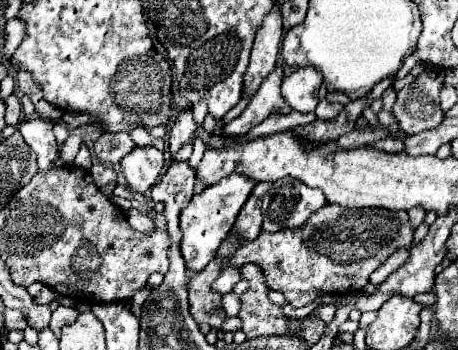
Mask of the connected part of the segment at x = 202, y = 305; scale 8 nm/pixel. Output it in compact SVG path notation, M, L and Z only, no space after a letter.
M229 234L227 240L223 240L215 260L211 260L211 264L207 264L207 268L203 268L203 272L197 272L191 276L191 280L187 284L189 312L197 324L209 324L211 328L217 328L217 330L223 324L225 312L221 308L221 296L217 292L211 292L211 284L221 274L223 260L241 244L243 242L239 242L235 236Z

